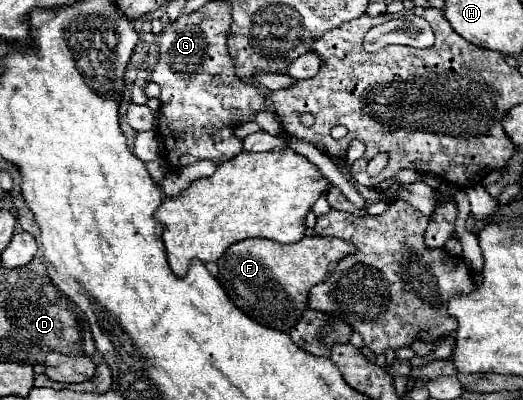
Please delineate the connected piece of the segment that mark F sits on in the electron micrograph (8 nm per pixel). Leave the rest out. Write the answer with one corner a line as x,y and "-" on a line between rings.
304,236
296,244
280,244
264,238
246,238
232,244
218,260
218,282
228,298
262,326
290,332
308,308
310,288
324,282
340,258
356,252
350,242
330,236

